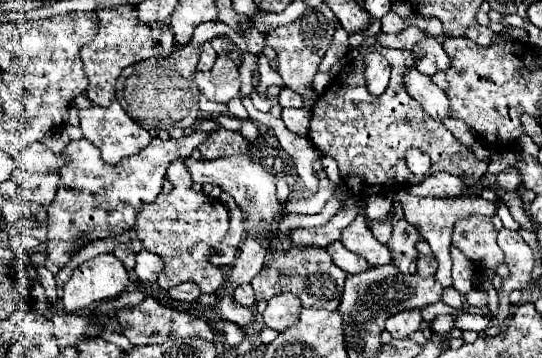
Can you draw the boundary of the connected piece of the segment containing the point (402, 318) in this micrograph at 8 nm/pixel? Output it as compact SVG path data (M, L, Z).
M407 310L407 312L401 312L393 318L389 318L385 322L385 328L393 338L407 338L411 332L419 330L419 324L421 324L421 312Z

